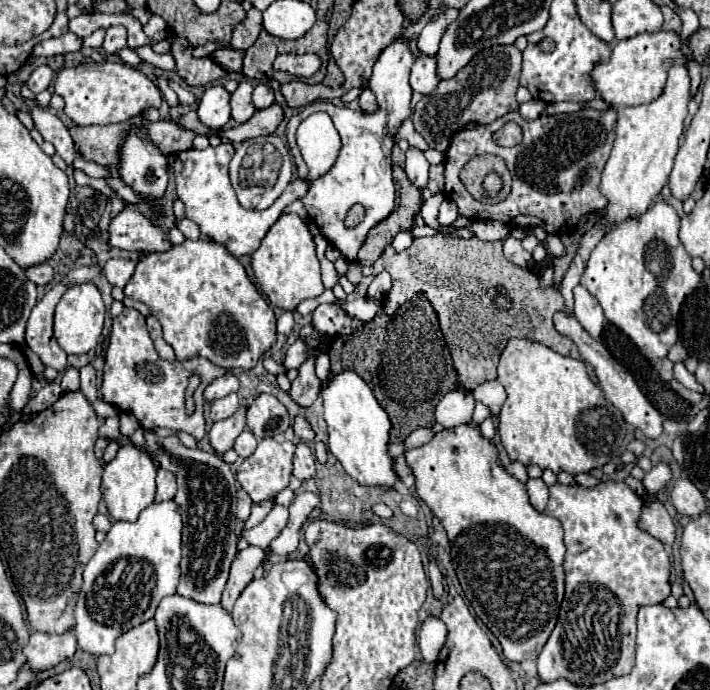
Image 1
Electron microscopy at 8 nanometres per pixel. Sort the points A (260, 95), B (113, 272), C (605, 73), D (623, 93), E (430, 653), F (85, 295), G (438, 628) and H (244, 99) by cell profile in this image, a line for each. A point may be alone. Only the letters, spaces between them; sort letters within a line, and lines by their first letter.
A
B
C D
E G
F
H

